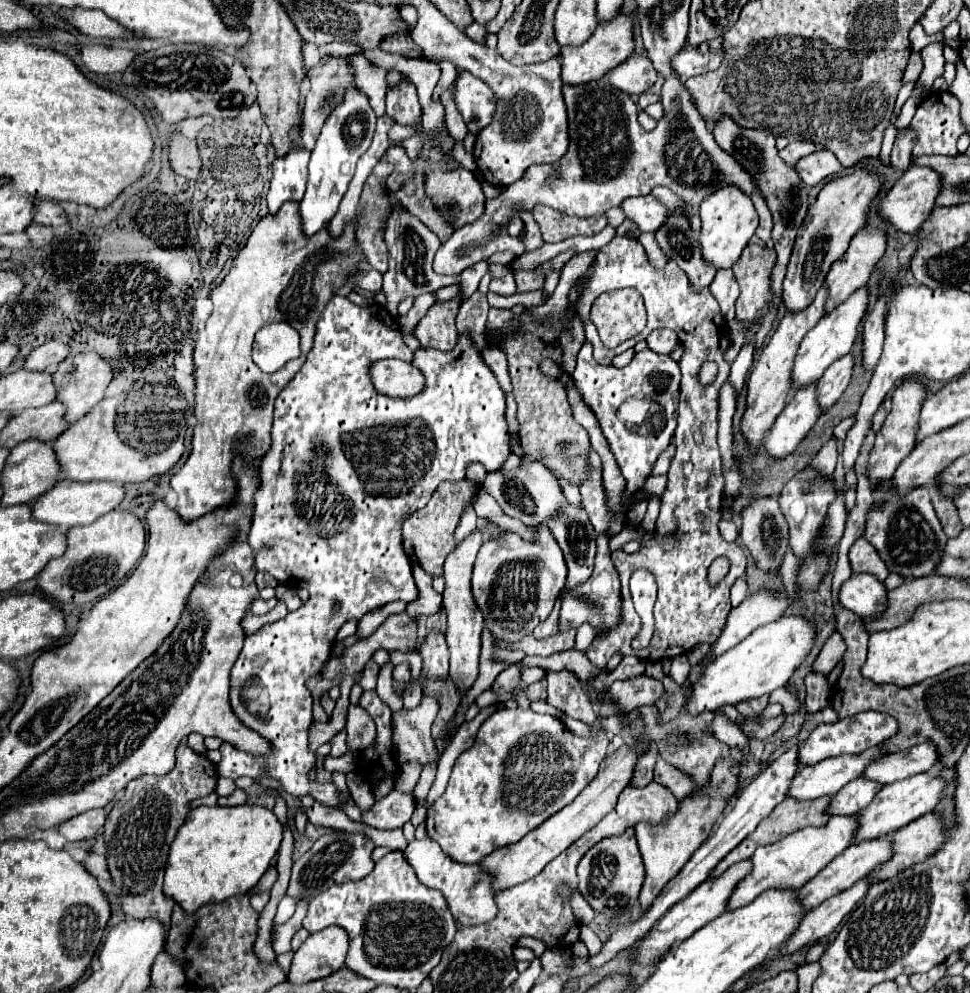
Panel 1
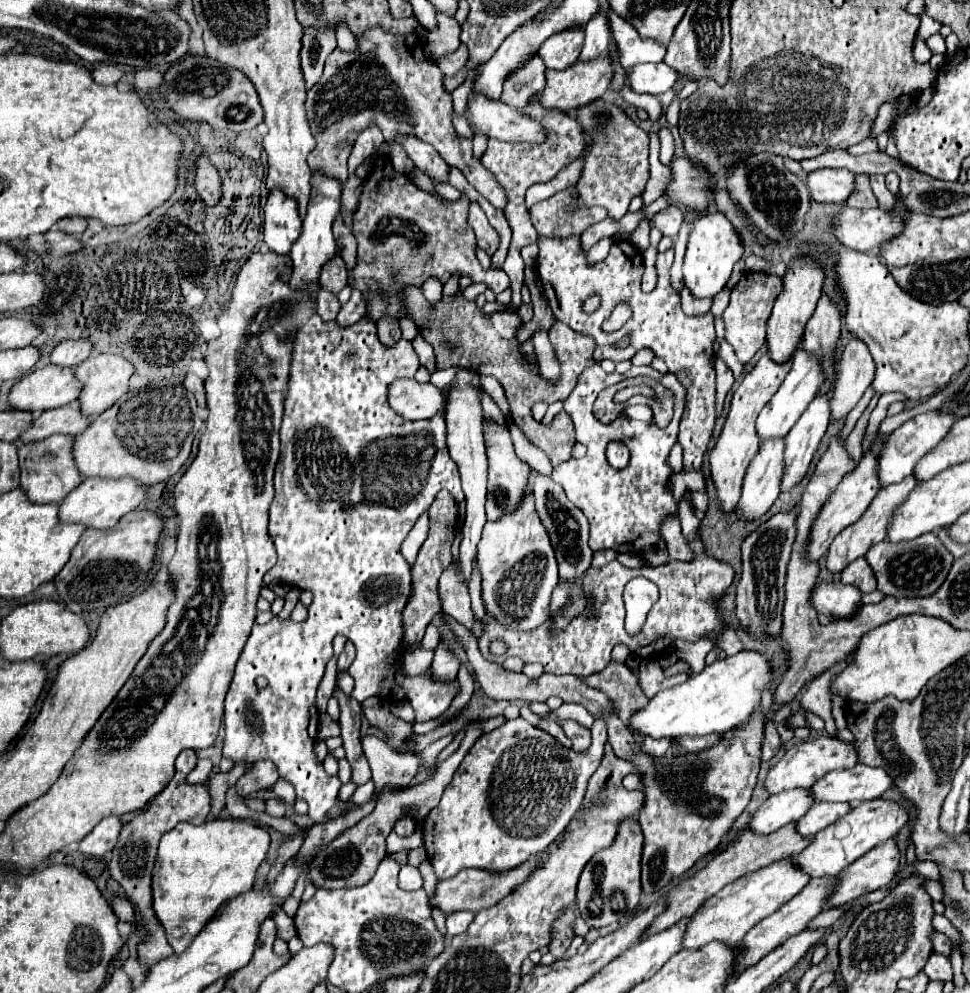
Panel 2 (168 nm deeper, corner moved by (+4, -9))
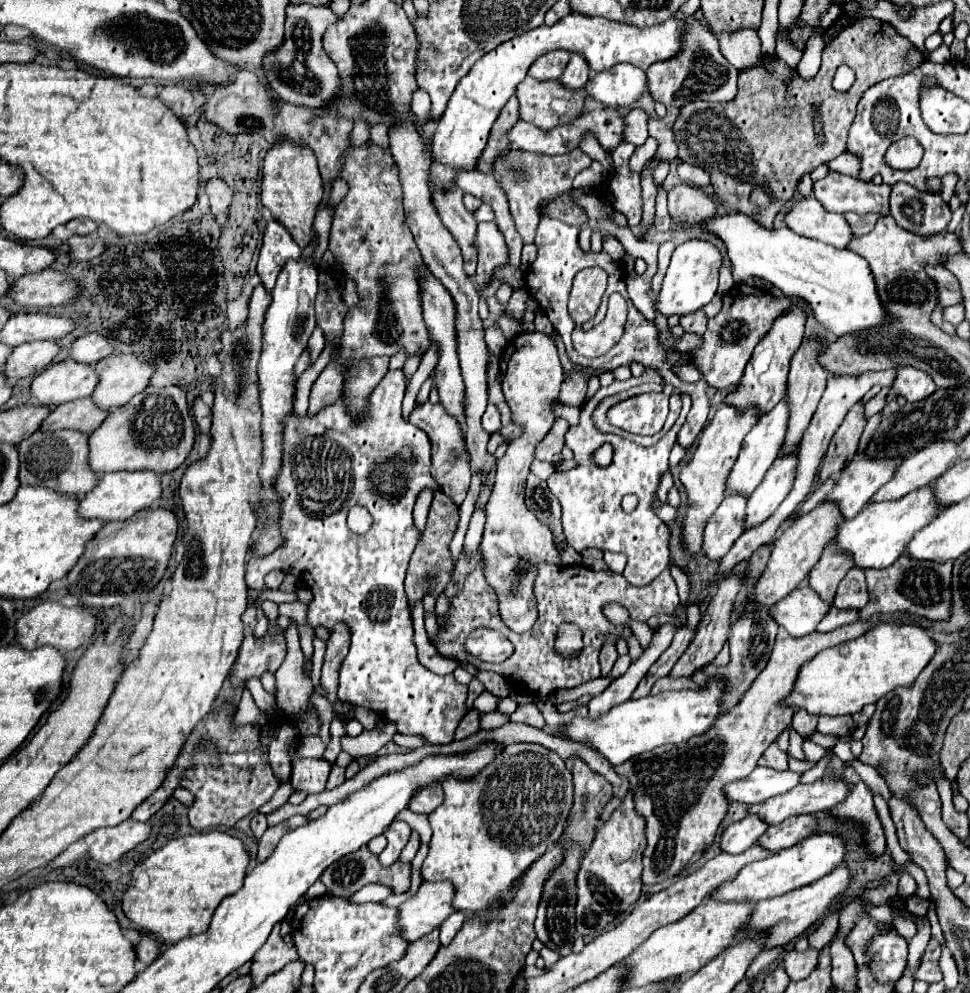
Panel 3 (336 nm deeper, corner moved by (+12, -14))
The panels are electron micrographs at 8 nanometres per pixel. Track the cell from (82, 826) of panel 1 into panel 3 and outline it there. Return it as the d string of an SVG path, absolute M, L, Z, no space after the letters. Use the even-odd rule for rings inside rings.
M125 820L113 828L97 828L97 832L85 836L85 842L95 862L111 864L137 848L141 842L145 842L151 836L151 830L151 822Z

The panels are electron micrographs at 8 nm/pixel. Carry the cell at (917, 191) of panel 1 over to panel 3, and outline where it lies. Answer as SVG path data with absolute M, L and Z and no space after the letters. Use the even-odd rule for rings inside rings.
M813 196L803 198L791 206L785 224L805 238L821 240L835 248L845 248L851 242L851 228L841 214L831 214Z

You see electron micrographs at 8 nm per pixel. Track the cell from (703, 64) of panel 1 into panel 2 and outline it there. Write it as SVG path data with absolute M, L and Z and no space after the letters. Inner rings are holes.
M665 61L659 63L645 63L631 69L627 83L637 93L651 93L659 95L671 89L679 79L679 73L673 71L673 67L665 65Z

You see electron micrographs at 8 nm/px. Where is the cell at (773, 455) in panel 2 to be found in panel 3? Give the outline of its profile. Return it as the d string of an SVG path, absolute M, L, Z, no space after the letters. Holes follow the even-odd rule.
M727 496L721 506L707 520L703 532L703 556L709 560L721 560L733 542L743 534L745 520L745 504L743 496Z

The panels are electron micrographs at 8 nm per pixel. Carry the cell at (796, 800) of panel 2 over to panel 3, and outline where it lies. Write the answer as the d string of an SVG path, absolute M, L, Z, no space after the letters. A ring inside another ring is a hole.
M747 816L725 828L725 832L721 834L721 850L729 852L729 854L745 852L749 846L755 844L757 836L761 836L761 832L765 832L765 830L767 830L767 826L761 824L761 820L757 820L757 816Z

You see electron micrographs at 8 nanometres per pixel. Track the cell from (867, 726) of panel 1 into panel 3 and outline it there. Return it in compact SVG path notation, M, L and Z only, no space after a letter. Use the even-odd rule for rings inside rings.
M757 766L749 776L727 784L723 788L723 794L729 802L741 802L741 804L757 804L761 800L767 800L769 796L777 796L783 792L789 792L799 784L799 776L791 770L777 772L773 768L761 768Z

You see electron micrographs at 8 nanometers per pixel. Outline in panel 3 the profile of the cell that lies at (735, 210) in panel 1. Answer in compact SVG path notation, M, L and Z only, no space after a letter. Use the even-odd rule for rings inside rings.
M689 240L683 242L681 246L675 248L671 256L671 264L667 268L665 280L661 284L661 290L657 294L655 310L663 314L665 318L677 314L693 314L701 310L705 304L709 304L717 292L717 278L719 278L719 268L721 268L721 254L711 242L703 240Z

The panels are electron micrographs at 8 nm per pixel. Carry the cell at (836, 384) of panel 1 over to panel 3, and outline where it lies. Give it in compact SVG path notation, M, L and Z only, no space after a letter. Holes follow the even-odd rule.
M797 454L785 456L785 460L773 462L769 472L765 474L765 480L755 488L755 492L747 500L745 530L759 526L777 510L777 506L793 486L795 464L797 464Z

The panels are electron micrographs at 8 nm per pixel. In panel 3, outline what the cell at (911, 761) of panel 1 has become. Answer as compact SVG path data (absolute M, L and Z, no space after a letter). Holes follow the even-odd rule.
M823 776L813 784L797 784L781 796L773 796L761 804L747 808L749 816L759 816L765 824L773 826L795 814L817 814L827 812L833 804L845 800L849 788L839 780Z

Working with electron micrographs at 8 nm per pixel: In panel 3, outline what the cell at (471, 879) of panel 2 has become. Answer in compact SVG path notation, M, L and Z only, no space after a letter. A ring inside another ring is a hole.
M423 882L407 902L397 908L397 928L405 942L415 942L441 926L453 914L453 886L449 882Z

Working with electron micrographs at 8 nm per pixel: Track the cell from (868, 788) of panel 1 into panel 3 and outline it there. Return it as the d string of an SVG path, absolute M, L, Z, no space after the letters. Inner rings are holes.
M791 816L777 826L769 826L757 840L757 844L769 852L781 852L793 844L805 840L815 830L815 816Z

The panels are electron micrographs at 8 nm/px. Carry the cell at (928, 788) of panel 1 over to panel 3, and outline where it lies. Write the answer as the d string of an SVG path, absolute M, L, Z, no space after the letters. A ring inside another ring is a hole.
M815 834L815 836L805 838L803 842L787 848L787 850L781 850L781 852L771 854L763 860L747 864L733 880L717 886L711 894L711 898L717 902L731 902L731 900L759 902L759 900L775 898L785 892L791 892L795 888L807 886L807 884L819 880L821 876L829 874L833 868L837 868L841 864L843 854L845 854L843 838L839 838L835 834Z

